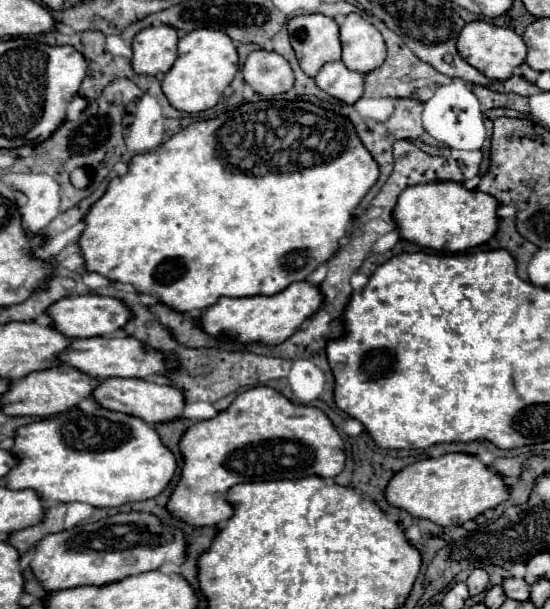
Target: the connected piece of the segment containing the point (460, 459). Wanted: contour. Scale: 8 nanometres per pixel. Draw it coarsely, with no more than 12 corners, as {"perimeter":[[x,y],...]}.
{"perimeter":[[469,454],[409,464],[387,482],[391,506],[439,526],[509,498]]}

